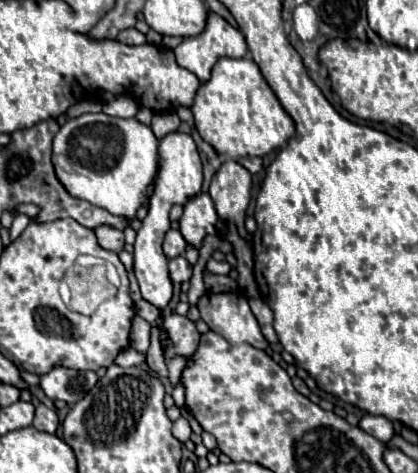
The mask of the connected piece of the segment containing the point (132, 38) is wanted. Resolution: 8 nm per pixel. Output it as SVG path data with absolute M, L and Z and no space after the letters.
M127 29L127 31L121 31L117 35L117 41L123 43L123 45L143 45L147 39L143 33L139 33L137 29Z

